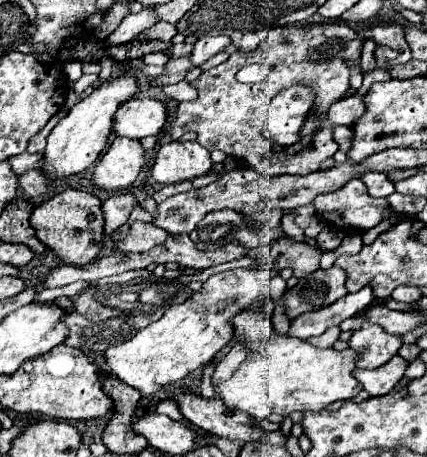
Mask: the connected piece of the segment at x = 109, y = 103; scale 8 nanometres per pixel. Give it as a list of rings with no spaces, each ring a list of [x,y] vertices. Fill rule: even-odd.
[[[129,70],[121,76],[101,82],[87,98],[83,98],[79,104],[75,104],[69,110],[69,114],[59,120],[59,124],[53,128],[53,132],[47,138],[43,170],[51,178],[69,178],[73,174],[87,170],[97,160],[97,156],[103,152],[103,148],[107,146],[109,134],[113,130],[113,114],[117,112],[117,108],[123,102],[131,100],[137,94],[137,90],[139,90],[139,86],[137,86],[135,72]]]

